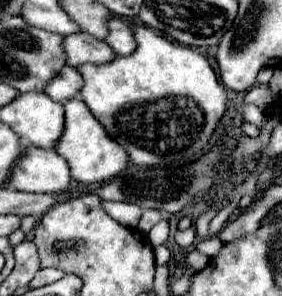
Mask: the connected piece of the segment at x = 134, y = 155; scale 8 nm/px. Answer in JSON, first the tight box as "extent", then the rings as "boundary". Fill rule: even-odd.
{"extent":[77,24,227,166],"boundary":[[[131,24],[137,48],[129,56],[115,56],[105,64],[81,64],[77,72],[83,78],[83,88],[79,92],[81,100],[89,106],[93,116],[105,126],[107,134],[125,148],[129,162],[137,166],[159,166],[173,160],[195,160],[203,146],[213,136],[219,118],[225,112],[227,94],[223,84],[217,80],[207,58],[193,48],[173,44],[163,36],[157,36],[147,26]]]}

